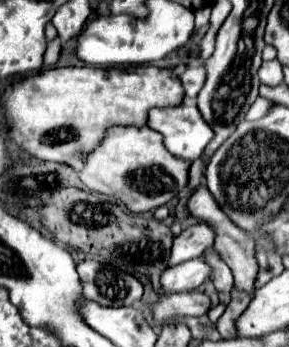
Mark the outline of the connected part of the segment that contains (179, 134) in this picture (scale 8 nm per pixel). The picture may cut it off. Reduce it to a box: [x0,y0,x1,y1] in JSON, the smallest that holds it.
[151,103,215,161]

